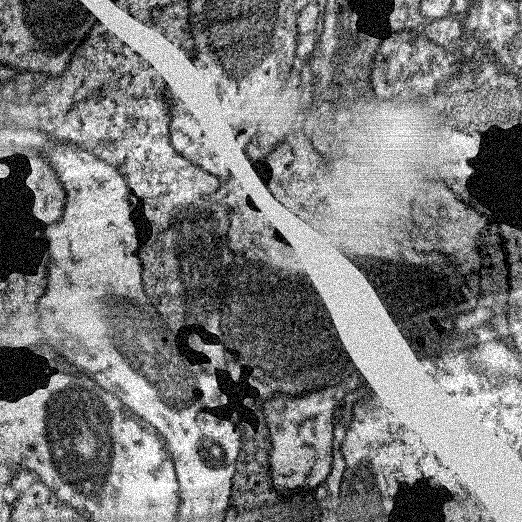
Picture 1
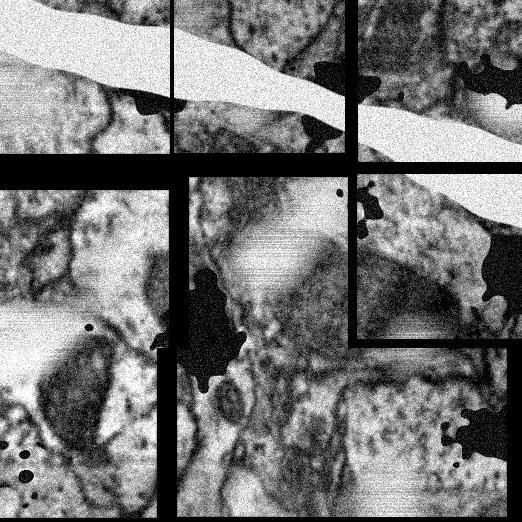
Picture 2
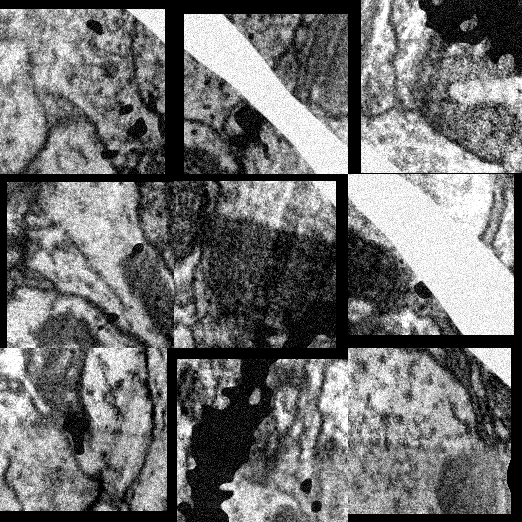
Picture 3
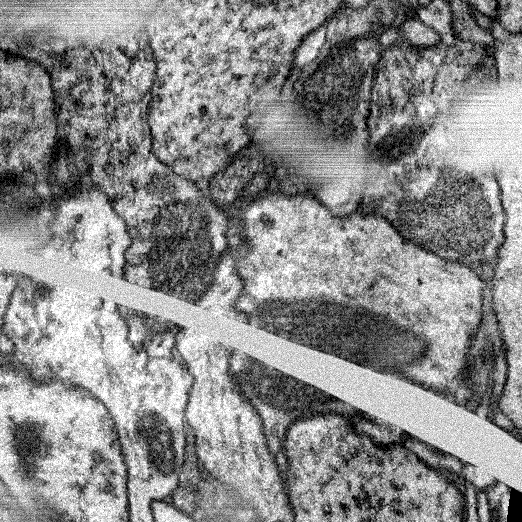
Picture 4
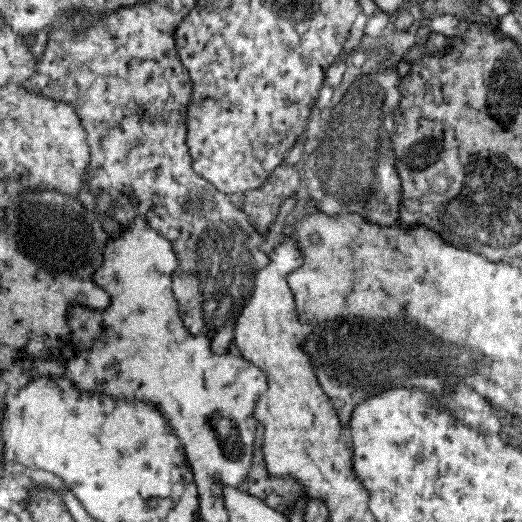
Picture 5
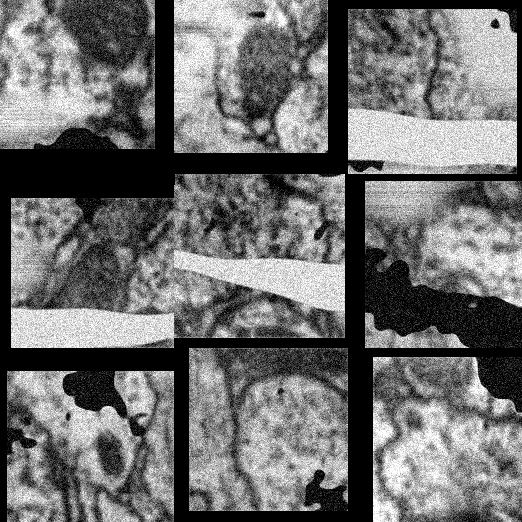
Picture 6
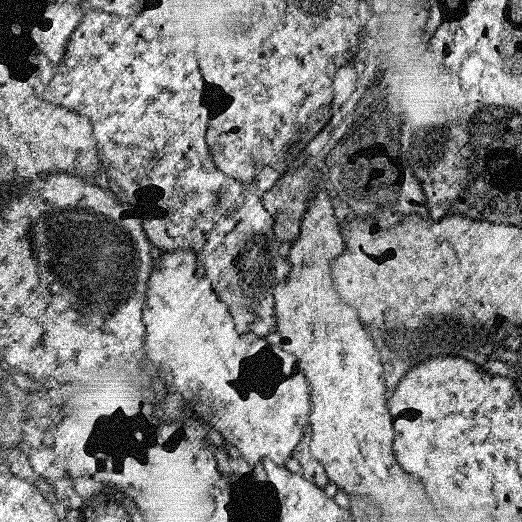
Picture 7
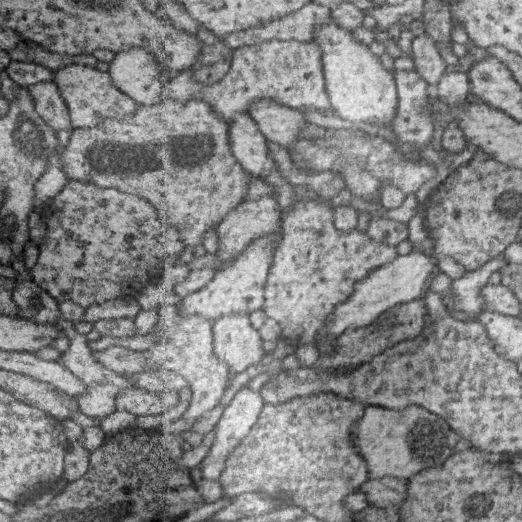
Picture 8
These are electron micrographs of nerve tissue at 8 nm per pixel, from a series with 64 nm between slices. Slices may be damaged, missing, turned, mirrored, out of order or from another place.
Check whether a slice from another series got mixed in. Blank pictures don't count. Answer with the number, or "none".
8

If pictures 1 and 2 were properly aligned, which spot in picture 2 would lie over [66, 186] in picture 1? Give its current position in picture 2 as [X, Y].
[109, 105]

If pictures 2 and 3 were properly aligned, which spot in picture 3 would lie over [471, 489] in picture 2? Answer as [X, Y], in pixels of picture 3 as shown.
[438, 446]

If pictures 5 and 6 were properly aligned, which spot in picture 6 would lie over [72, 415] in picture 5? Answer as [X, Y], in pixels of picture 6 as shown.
[488, 228]

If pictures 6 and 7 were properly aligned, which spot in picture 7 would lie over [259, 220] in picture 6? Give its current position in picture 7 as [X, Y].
[32, 138]

